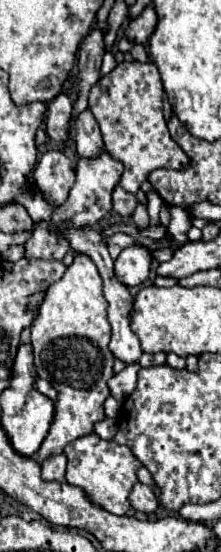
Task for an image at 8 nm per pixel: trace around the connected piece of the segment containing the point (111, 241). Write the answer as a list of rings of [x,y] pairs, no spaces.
[[[112,234],[112,236],[106,240],[106,244],[108,244],[110,256],[116,260],[118,254],[120,254],[120,250],[122,250],[124,246],[128,246],[128,244],[134,244],[134,240],[132,240],[128,234]]]

